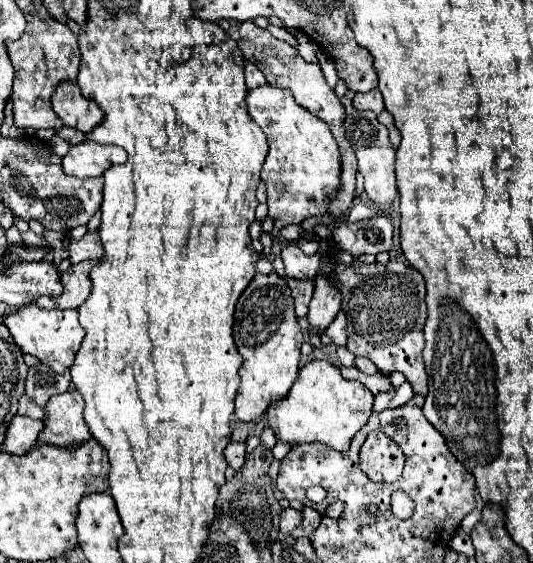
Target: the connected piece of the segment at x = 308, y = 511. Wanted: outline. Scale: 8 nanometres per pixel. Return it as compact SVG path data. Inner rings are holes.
M303 507L301 513L303 513L303 521L301 521L301 525L297 529L293 529L293 533L291 533L293 537L307 537L307 535L311 535L313 529L317 527L317 523L321 521L321 513L315 511L313 507Z

